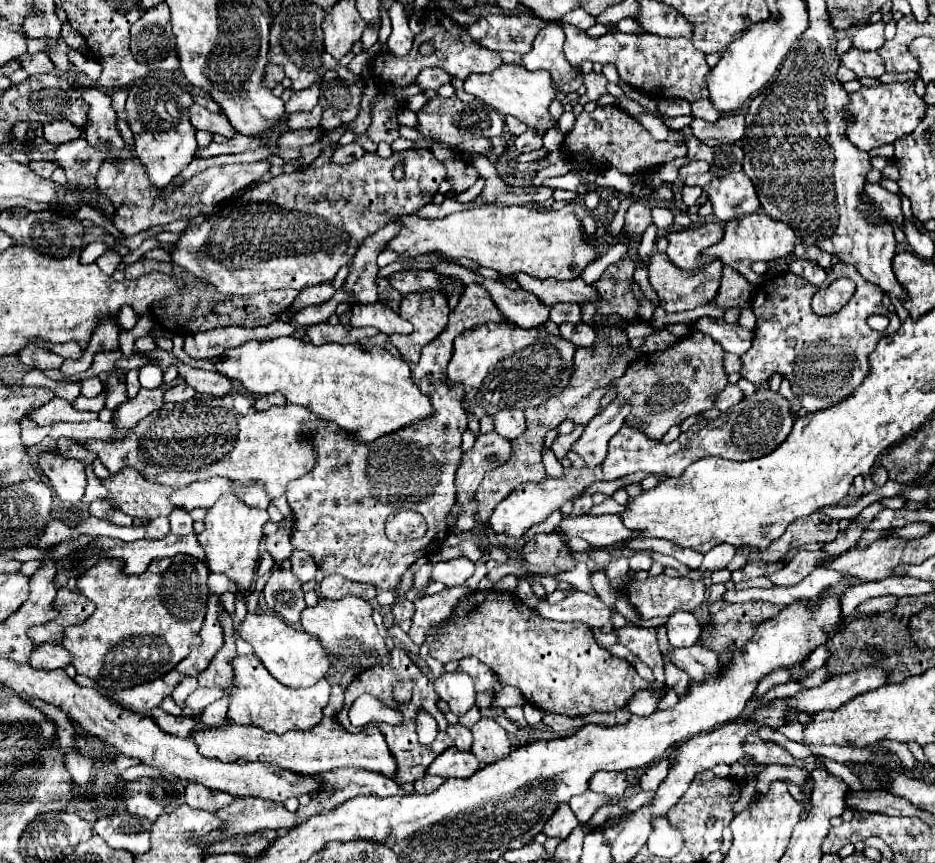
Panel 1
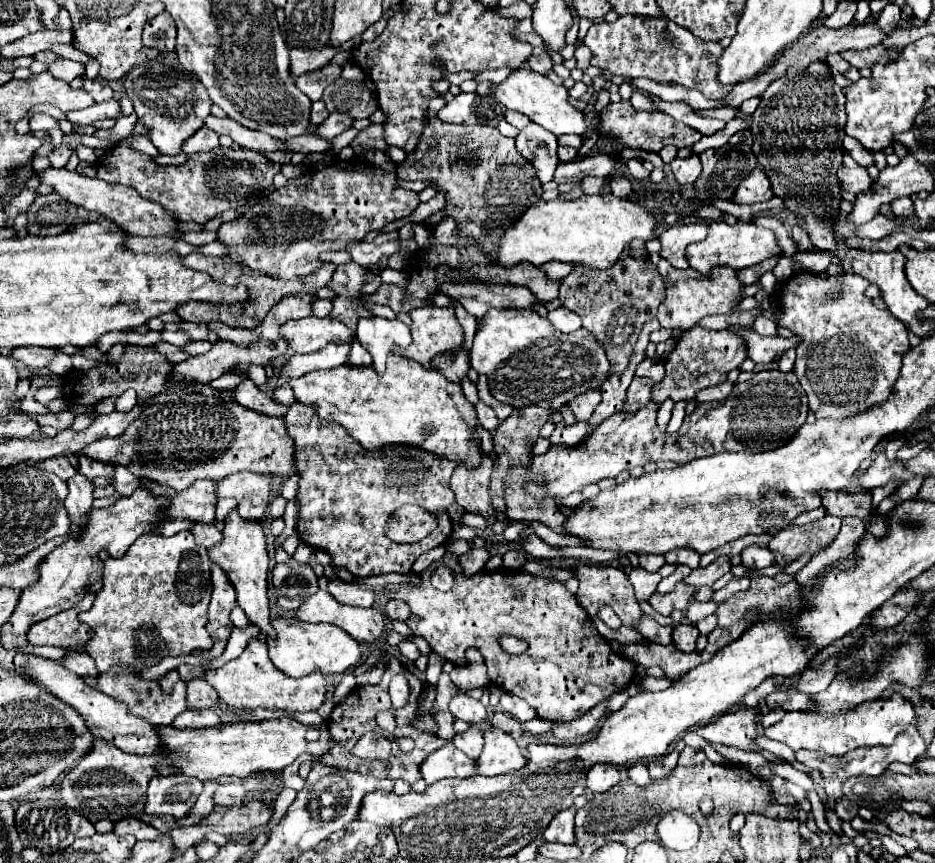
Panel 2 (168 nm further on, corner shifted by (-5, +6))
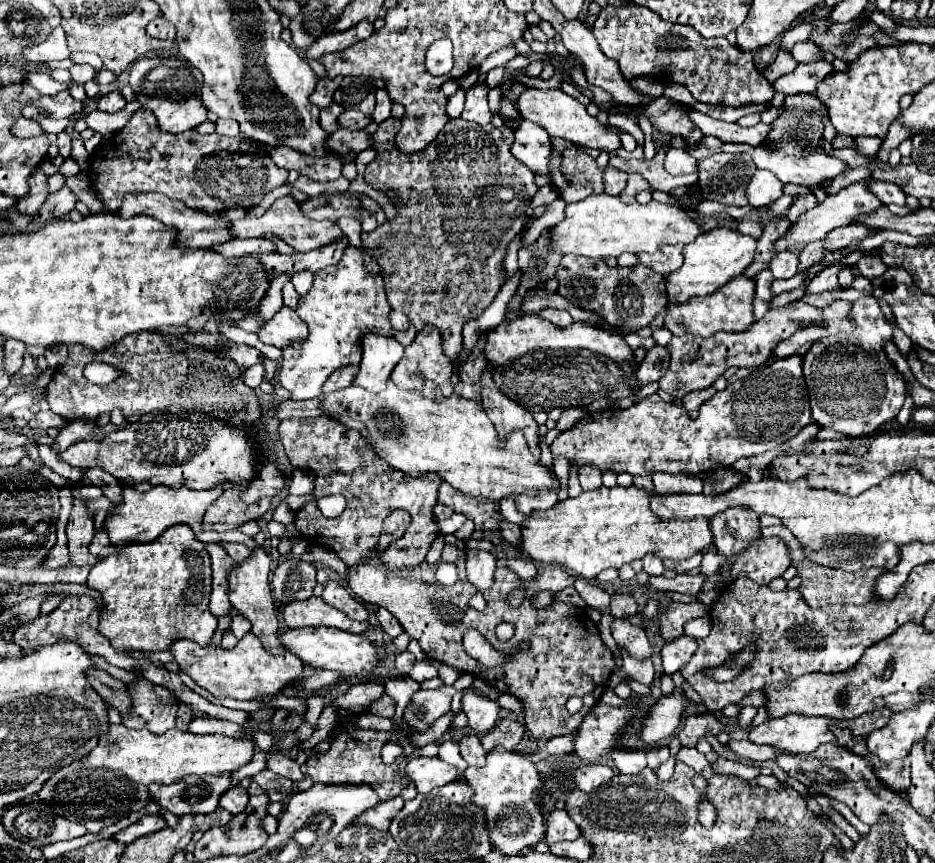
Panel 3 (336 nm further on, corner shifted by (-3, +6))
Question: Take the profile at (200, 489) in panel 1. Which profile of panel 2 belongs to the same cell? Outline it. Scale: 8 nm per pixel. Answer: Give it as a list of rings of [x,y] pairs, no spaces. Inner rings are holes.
[[[236,473],[218,485],[218,497],[234,497],[242,519],[262,519],[270,505],[272,477],[254,473]]]

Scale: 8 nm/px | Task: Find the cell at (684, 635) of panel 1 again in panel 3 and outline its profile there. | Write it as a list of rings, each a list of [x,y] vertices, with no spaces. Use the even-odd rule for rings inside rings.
[[[680,635],[672,641],[666,641],[660,655],[662,655],[662,667],[664,673],[670,675],[674,671],[680,671],[692,657],[692,653],[696,651],[696,639],[688,637],[688,635]]]

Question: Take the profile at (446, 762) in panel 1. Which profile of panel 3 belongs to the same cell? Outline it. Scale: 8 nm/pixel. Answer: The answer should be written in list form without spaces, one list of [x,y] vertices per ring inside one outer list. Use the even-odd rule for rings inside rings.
[[[414,757],[406,765],[406,775],[416,785],[418,793],[430,793],[436,787],[452,783],[458,779],[458,767],[444,763],[436,757]]]

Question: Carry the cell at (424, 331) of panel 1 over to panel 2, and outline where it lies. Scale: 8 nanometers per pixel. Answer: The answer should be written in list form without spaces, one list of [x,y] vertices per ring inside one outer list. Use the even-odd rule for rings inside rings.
[[[426,305],[414,309],[412,317],[412,345],[402,349],[402,357],[414,359],[424,367],[432,367],[432,359],[454,353],[464,341],[462,327],[452,307]]]

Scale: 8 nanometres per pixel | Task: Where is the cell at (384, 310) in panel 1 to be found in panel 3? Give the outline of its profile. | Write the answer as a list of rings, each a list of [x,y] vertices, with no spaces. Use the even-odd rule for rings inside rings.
[[[364,333],[362,335],[362,363],[360,373],[354,385],[364,387],[366,391],[378,393],[386,387],[386,381],[394,369],[394,365],[402,359],[404,345],[396,341],[392,335],[380,333]]]

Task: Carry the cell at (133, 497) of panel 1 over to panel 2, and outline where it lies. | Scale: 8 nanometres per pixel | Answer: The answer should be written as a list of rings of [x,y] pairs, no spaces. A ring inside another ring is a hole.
[[[196,481],[190,489],[176,493],[174,489],[150,483],[150,487],[154,489],[156,495],[170,495],[170,519],[172,517],[186,517],[198,523],[210,523],[210,519],[214,519],[216,515],[216,485],[218,481]]]

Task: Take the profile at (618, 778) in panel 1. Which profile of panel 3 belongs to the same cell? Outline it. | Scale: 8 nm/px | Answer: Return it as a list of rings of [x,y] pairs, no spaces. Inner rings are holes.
[[[582,765],[580,769],[574,771],[572,777],[574,777],[580,791],[590,793],[594,787],[608,783],[614,777],[614,771],[606,765]]]

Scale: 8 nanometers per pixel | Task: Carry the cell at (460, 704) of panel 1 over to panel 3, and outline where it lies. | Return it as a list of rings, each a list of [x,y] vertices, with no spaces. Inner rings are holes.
[[[466,693],[462,697],[462,711],[468,717],[470,729],[474,729],[476,733],[486,733],[496,725],[500,707],[496,701],[488,701],[476,693]]]

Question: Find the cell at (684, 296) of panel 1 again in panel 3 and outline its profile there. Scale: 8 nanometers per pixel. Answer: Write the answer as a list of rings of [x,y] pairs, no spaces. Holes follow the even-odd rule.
[[[740,275],[722,285],[718,291],[706,295],[706,297],[690,297],[686,303],[670,301],[668,303],[668,313],[664,319],[664,327],[672,331],[672,335],[702,335],[710,337],[716,331],[740,331],[748,329],[748,325],[754,323],[754,313],[752,313],[752,301],[754,301],[754,281]]]

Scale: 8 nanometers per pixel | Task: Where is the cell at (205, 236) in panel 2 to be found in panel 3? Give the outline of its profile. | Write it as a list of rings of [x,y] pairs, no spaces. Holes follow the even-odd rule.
[[[288,195],[278,199],[262,217],[256,219],[240,219],[240,221],[232,221],[230,225],[230,233],[234,235],[234,239],[246,239],[246,237],[260,237],[262,233],[272,233],[276,237],[280,237],[282,241],[286,241],[288,245],[292,245],[296,251],[306,253],[306,251],[314,251],[320,249],[324,245],[336,243],[346,239],[346,233],[334,223],[334,221],[308,221],[308,217],[304,217],[296,205],[296,201]]]

